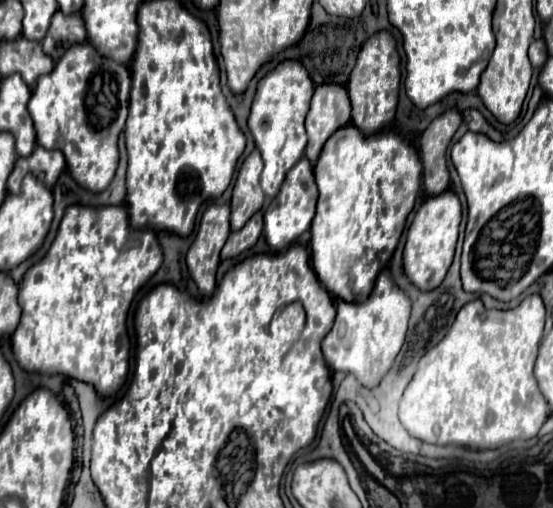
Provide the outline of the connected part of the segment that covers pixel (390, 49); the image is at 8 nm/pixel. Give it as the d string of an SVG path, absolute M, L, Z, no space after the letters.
M378 32L368 38L358 54L356 66L350 74L346 84L350 102L352 102L352 124L366 132L366 136L384 130L388 124L394 122L396 104L398 104L398 90L400 90L400 56L396 52L396 40L390 32Z

